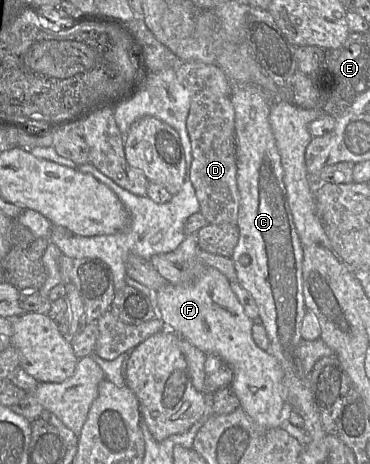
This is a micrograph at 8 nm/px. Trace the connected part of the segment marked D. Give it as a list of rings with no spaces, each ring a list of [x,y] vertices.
[[[179,62],[176,76],[190,94],[186,120],[192,151],[189,179],[195,190],[200,212],[211,224],[237,224],[240,196],[236,179],[235,113],[230,82],[217,65],[202,62]]]

